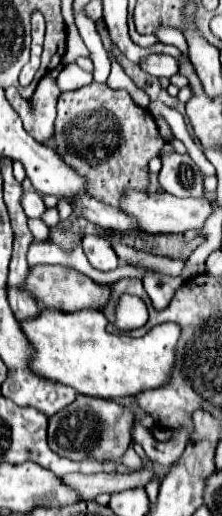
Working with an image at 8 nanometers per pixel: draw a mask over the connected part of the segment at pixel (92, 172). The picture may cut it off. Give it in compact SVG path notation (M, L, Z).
M91 83L75 91L65 91L57 103L55 145L65 163L89 179L91 195L111 207L119 207L123 191L147 191L149 161L161 151L165 141L159 135L153 115L135 105L127 91L109 89L105 83Z

